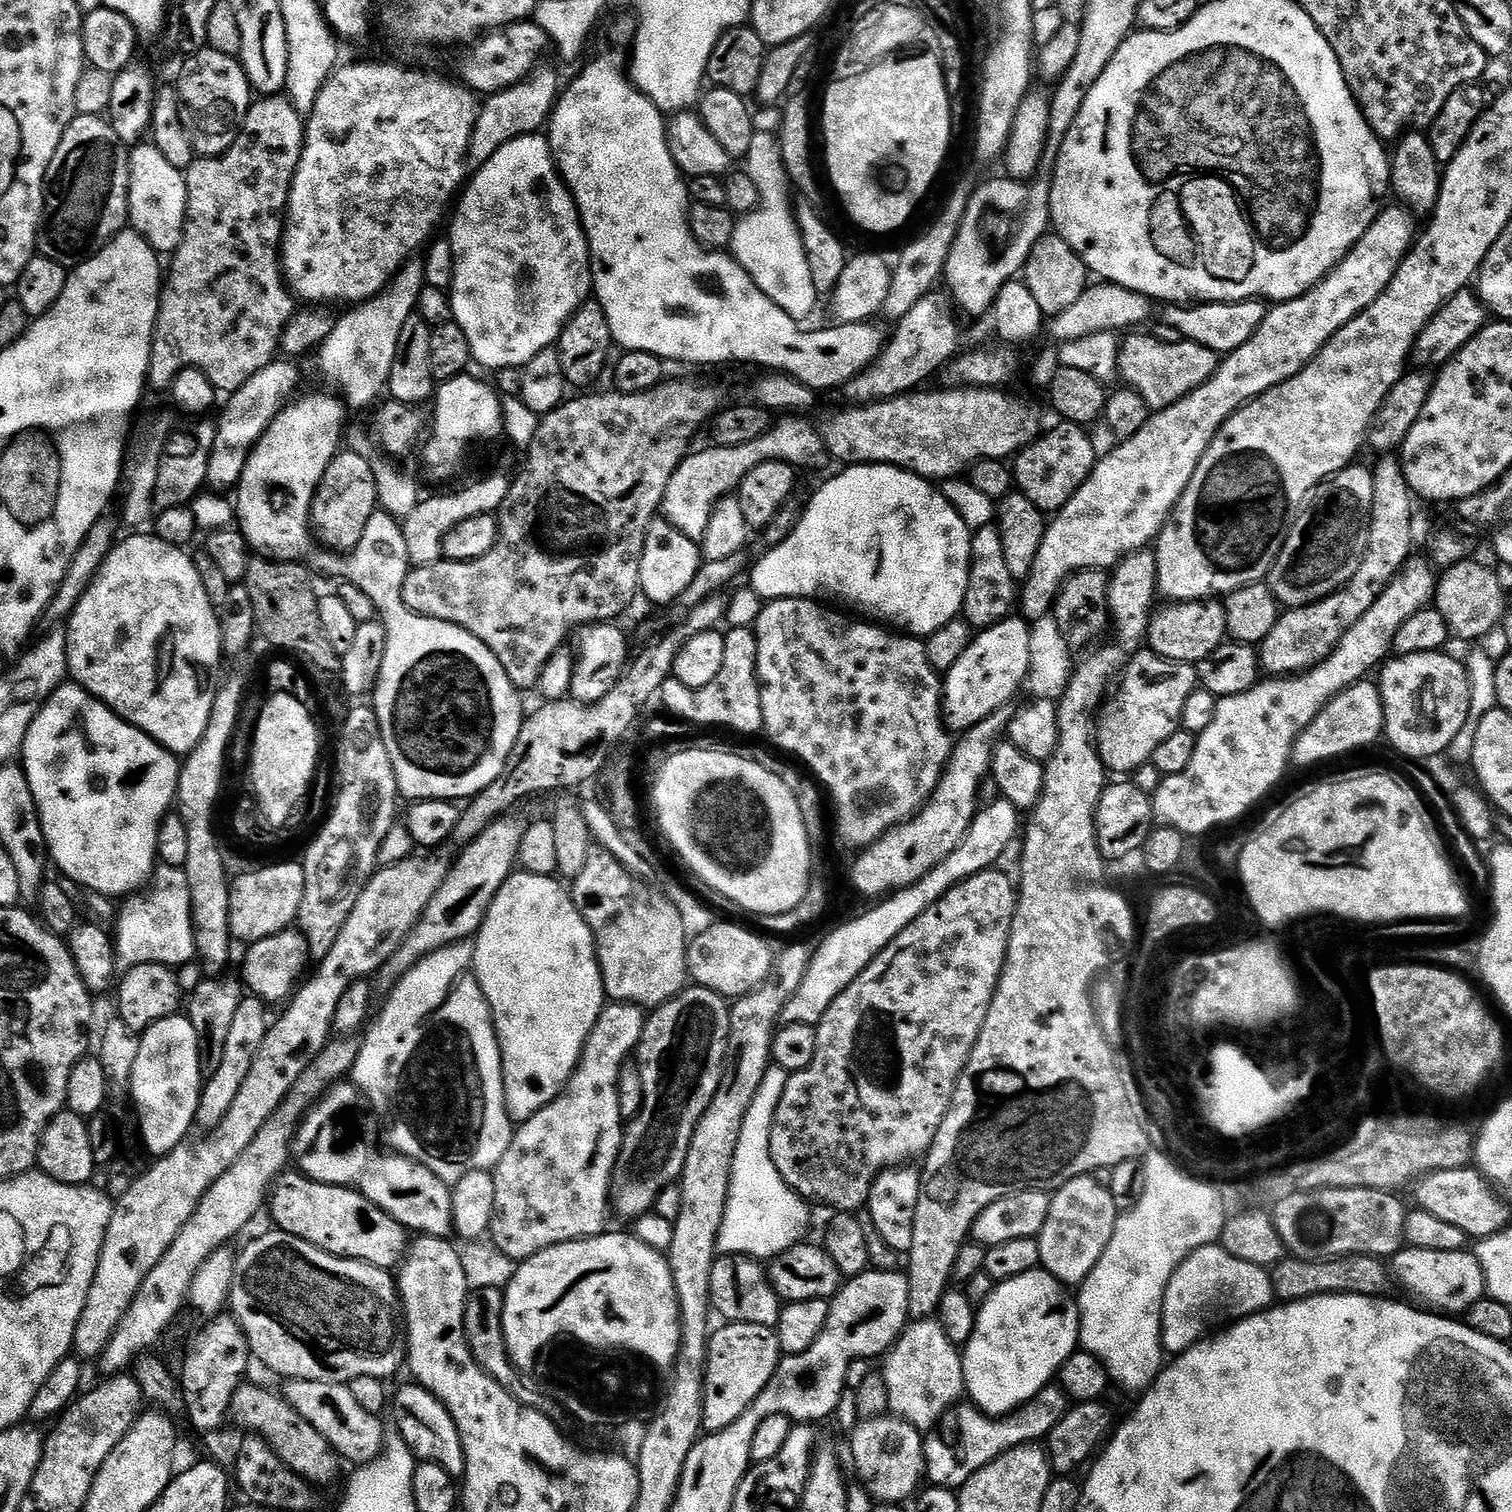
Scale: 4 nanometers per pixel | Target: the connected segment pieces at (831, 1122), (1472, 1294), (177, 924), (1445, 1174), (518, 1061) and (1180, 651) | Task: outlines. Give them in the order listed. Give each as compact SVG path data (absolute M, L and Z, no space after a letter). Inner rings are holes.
M996 871L979 872L973 876L966 877L962 883L955 884L941 900L934 902L934 906L930 906L921 916L914 918L914 922L910 922L910 926L906 926L906 930L902 930L902 934L894 937L874 957L870 962L870 966L866 966L866 970L862 970L862 974L858 974L858 978L854 978L854 982L850 982L850 986L846 986L846 990L842 990L842 994L838 994L838 998L834 998L834 1002L826 1010L826 1014L822 1014L819 1024L815 1025L816 1053L812 1059L812 1064L803 1068L801 1072L793 1072L789 1075L786 1090L778 1102L776 1121L772 1123L772 1129L770 1130L770 1154L772 1155L774 1166L778 1170L778 1174L782 1174L784 1181L797 1194L804 1197L805 1201L812 1202L812 1199L817 1196L822 1203L836 1208L832 1210L835 1210L837 1213L855 1213L867 1205L868 1192L871 1190L872 1183L880 1172L889 1166L909 1161L906 1159L910 1156L920 1155L921 1157L932 1147L934 1138L944 1121L944 1115L948 1112L958 1078L968 1064L970 1054L978 1042L980 1031L988 1017L988 1011L992 1005L996 988L1000 985L1000 975L1004 973L1004 960L1008 956L1008 939L1010 938L1010 930L1014 922L1014 914L1016 913L1018 888L1014 883L1013 877L1011 880L1006 873ZM848 1048L856 1048L856 1050L848 1056ZM846 1062L848 1062L848 1066L852 1068L852 1074L854 1074L852 1076L852 1084L860 1086L862 1080L868 1082L868 1084L876 1084L876 1088L866 1088L866 1090L862 1090L862 1094L850 1094L850 1104L848 1106L844 1106L840 1102L840 1094L844 1096L844 1092L852 1090L850 1084L848 1084L848 1078L842 1076L842 1072L840 1072L840 1070L846 1070ZM828 1134L832 1136L832 1150L836 1150L836 1154L830 1160L830 1166L834 1166L834 1174L836 1176L832 1176L830 1184L826 1182L826 1176L822 1176L826 1172L822 1162L826 1162L826 1160L816 1160L816 1144L824 1144L824 1148L826 1148L826 1140L824 1138Z
M1404 1246L1404 1249L1393 1258L1392 1264L1390 1260L1390 1272L1395 1283L1397 1280L1410 1295L1417 1296L1421 1300L1421 1305L1444 1314L1467 1313L1486 1296L1482 1266L1468 1250L1439 1252Z
M157 867L147 887L129 895L119 905L114 926L114 943L116 970L122 976L134 966L144 964L162 964L171 968L185 967L193 960L184 956L182 946L186 946L186 954L191 954L193 958L197 957L190 882L183 867Z
M1467 1167L1425 1173L1413 1181L1411 1190L1412 1196L1421 1211L1434 1214L1442 1222L1449 1222L1457 1226L1469 1237L1471 1232L1489 1232L1493 1235L1503 1231L1506 1226L1504 1221L1503 1199L1489 1186L1487 1181L1478 1174L1467 1176L1470 1173ZM1461 1178L1460 1181L1448 1182Z
M516 870L504 881L498 894L492 900L488 913L484 915L484 924L474 937L471 971L476 972L475 983L484 991L484 997L492 1010L492 1024L496 1028L496 1040L500 1044L500 1059L504 1061L504 1103L508 1105L511 1119L516 1122L529 1120L535 1112L546 1107L564 1091L565 1084L576 1071L580 1062L580 1054L584 1051L584 1043L592 1033L592 1027L600 1017L600 1011L606 1003L604 990L604 975L600 972L600 962L596 959L596 939L582 914L576 908L569 889L559 884L559 879L551 876L535 876L523 870Z
M1219 599L1190 600L1187 602L1172 602L1151 617L1146 639L1147 647L1166 660L1175 660L1178 664L1197 665L1200 661L1209 659L1212 652L1228 636L1226 610Z

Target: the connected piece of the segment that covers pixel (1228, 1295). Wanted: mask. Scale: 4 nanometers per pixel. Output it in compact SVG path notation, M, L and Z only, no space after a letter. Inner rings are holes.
M1219 1243L1202 1246L1182 1261L1166 1286L1162 1333L1164 1351L1168 1354L1182 1353L1209 1334L1235 1321L1255 1316L1273 1304L1272 1277L1267 1267L1238 1258Z

